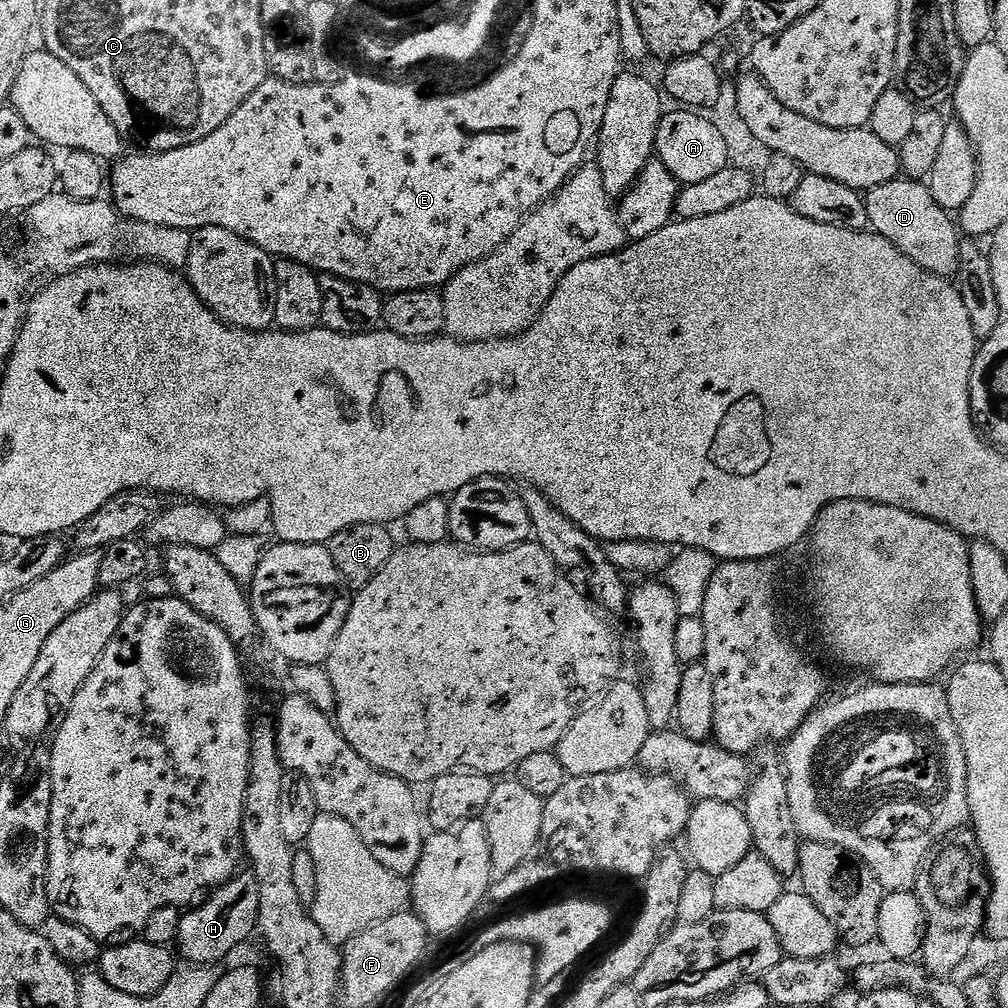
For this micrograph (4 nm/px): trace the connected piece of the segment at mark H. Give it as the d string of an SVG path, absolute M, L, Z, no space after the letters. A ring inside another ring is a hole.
M251 870L241 871L239 874L227 880L225 884L215 889L203 902L197 903L191 910L185 911L184 917L180 920L176 932L180 935L180 952L189 964L206 964L209 966L219 965L219 960L224 960L231 954L235 948L240 948L248 939L251 938L252 932L257 931L258 925L258 882L256 875Z

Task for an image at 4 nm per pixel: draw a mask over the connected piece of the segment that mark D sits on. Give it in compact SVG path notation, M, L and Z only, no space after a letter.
M897 178L872 188L866 193L866 203L871 231L889 240L925 272L945 278L955 277L960 265L962 236L957 221L934 202L927 183L919 179Z

